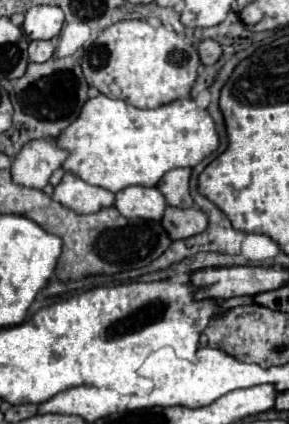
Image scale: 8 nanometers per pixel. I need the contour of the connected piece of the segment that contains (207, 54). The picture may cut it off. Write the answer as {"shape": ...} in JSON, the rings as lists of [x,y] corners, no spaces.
{"shape":[[[203,40],[197,50],[203,66],[211,66],[221,58],[221,46],[215,40]]]}

